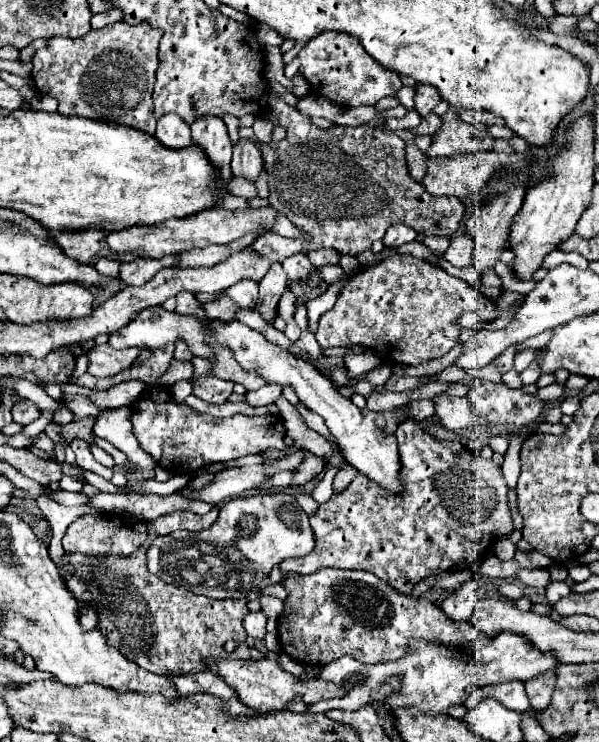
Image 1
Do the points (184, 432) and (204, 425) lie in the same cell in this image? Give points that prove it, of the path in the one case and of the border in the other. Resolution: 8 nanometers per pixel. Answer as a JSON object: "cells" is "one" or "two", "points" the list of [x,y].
{"cells":"one","points":[[203,428]]}

